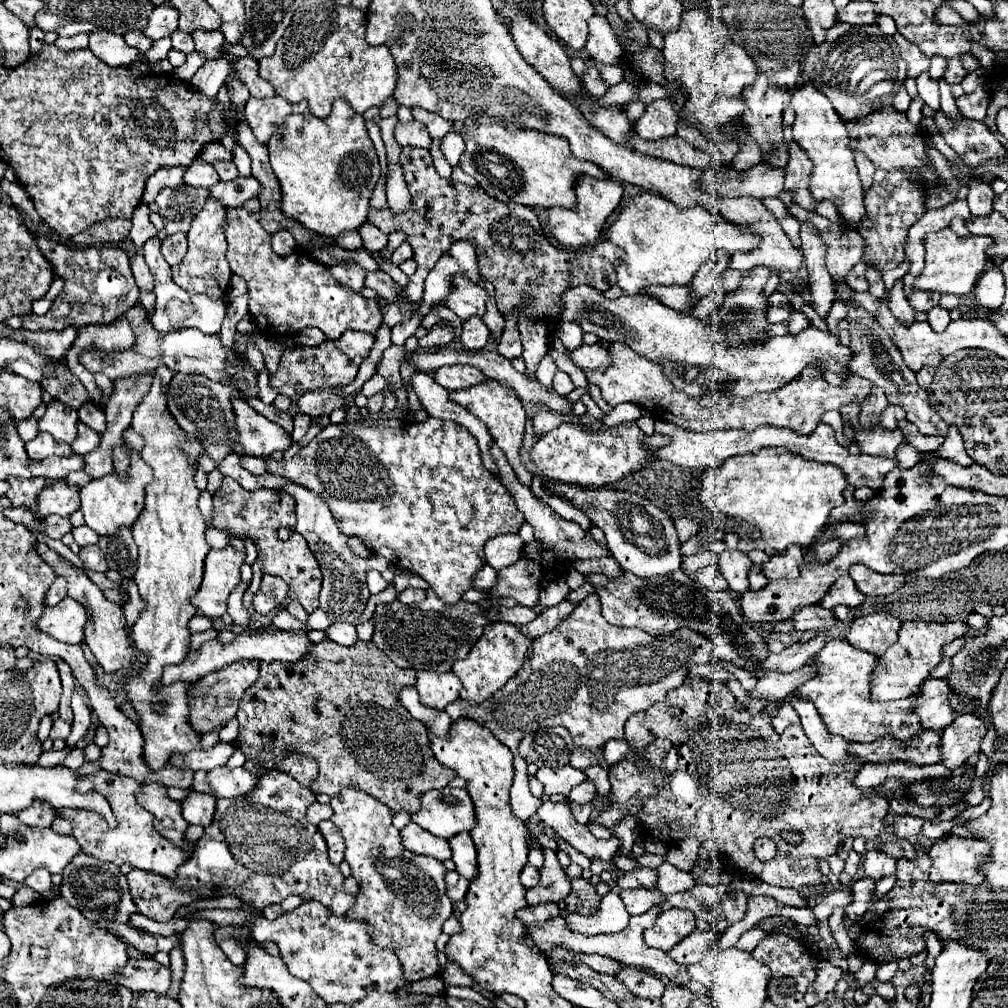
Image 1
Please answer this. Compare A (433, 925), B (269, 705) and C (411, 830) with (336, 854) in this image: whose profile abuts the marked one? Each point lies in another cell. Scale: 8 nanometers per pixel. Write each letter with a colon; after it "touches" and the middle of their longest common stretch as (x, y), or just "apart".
A: touches (340, 835)
B: apart
C: apart

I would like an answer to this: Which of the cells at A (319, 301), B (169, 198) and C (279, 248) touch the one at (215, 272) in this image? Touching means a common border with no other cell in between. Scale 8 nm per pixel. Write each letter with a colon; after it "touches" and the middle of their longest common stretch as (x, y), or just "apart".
A: touches (226, 243)
B: touches (197, 213)
C: apart

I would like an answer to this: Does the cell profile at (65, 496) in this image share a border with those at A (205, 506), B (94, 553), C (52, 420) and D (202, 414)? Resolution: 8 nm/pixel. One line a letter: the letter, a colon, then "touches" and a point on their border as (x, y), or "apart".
A: apart
B: apart
C: apart
D: apart

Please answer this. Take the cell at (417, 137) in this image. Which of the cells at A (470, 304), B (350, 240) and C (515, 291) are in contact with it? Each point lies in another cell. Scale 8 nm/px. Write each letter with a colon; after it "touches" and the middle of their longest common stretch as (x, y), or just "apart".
A: apart
B: apart
C: touches (417, 147)

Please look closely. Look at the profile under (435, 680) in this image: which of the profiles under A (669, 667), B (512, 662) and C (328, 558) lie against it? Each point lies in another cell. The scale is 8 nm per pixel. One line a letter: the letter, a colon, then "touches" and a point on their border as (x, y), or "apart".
A: touches (450, 702)
B: touches (460, 681)
C: apart

